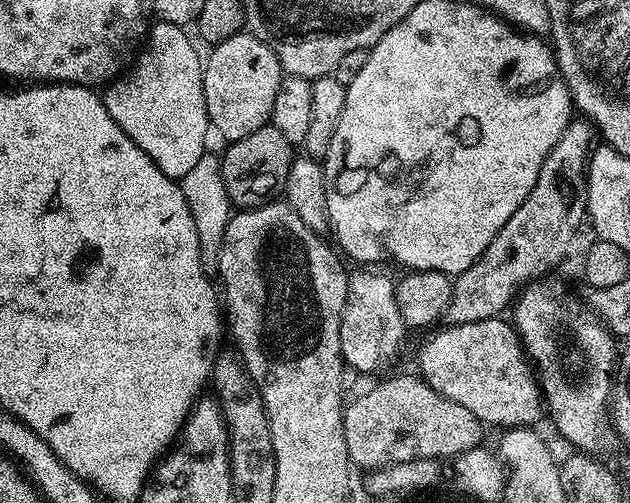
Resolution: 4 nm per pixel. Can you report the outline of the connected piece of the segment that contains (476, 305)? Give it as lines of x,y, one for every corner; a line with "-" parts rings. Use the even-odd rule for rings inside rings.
570,119
567,129
563,129
563,137
555,141
555,149
543,161
543,169
539,169
535,189
527,193
527,201
511,213
507,225
495,233
481,256
452,280
452,291
443,308
446,324
474,323
500,316
519,289
548,276
545,274
564,257
581,218
584,220
587,215
587,172
595,147
595,127
585,119

